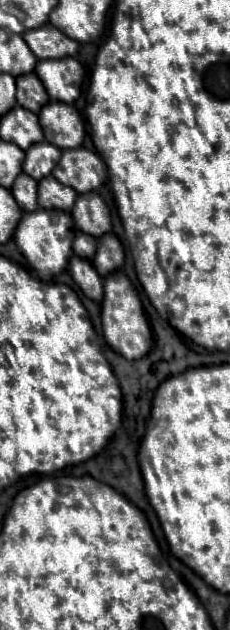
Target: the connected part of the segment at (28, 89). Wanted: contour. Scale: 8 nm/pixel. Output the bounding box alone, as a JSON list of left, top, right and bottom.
[16,73,48,113]

